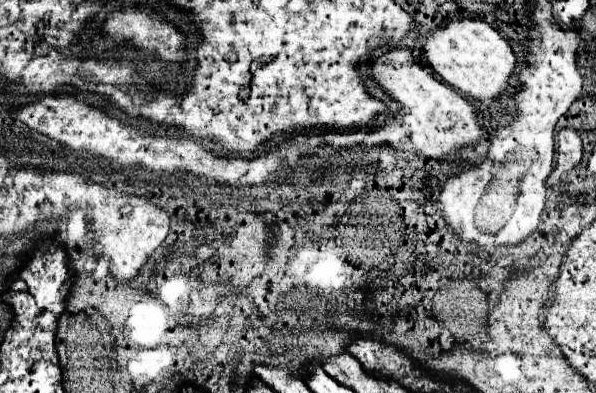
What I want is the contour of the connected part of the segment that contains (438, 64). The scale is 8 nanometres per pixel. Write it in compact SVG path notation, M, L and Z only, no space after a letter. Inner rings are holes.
M470 17L446 19L432 33L420 37L420 47L426 61L438 73L444 83L456 87L464 95L482 101L484 105L494 105L502 91L508 87L508 77L516 67L516 55L512 53L508 41L490 25Z

